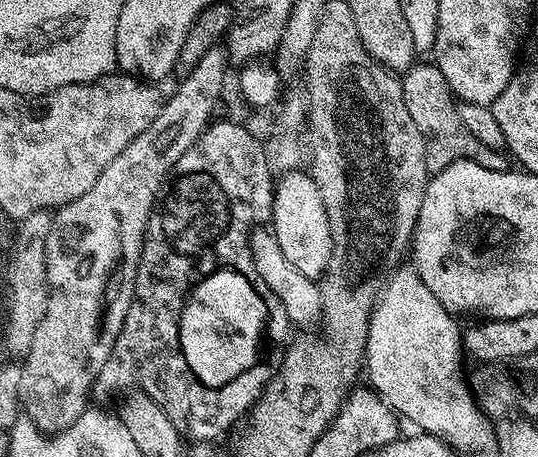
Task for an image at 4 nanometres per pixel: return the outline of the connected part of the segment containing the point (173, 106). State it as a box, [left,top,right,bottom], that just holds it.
[18,45,228,436]

